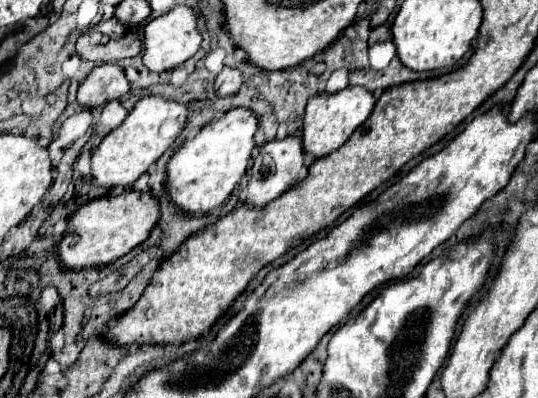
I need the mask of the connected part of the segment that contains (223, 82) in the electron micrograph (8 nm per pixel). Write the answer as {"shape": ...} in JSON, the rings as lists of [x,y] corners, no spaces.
{"shape":[[[224,66],[222,72],[216,76],[216,96],[226,98],[226,96],[236,94],[238,88],[242,86],[242,82],[244,82],[244,78],[242,78],[240,70]]]}

